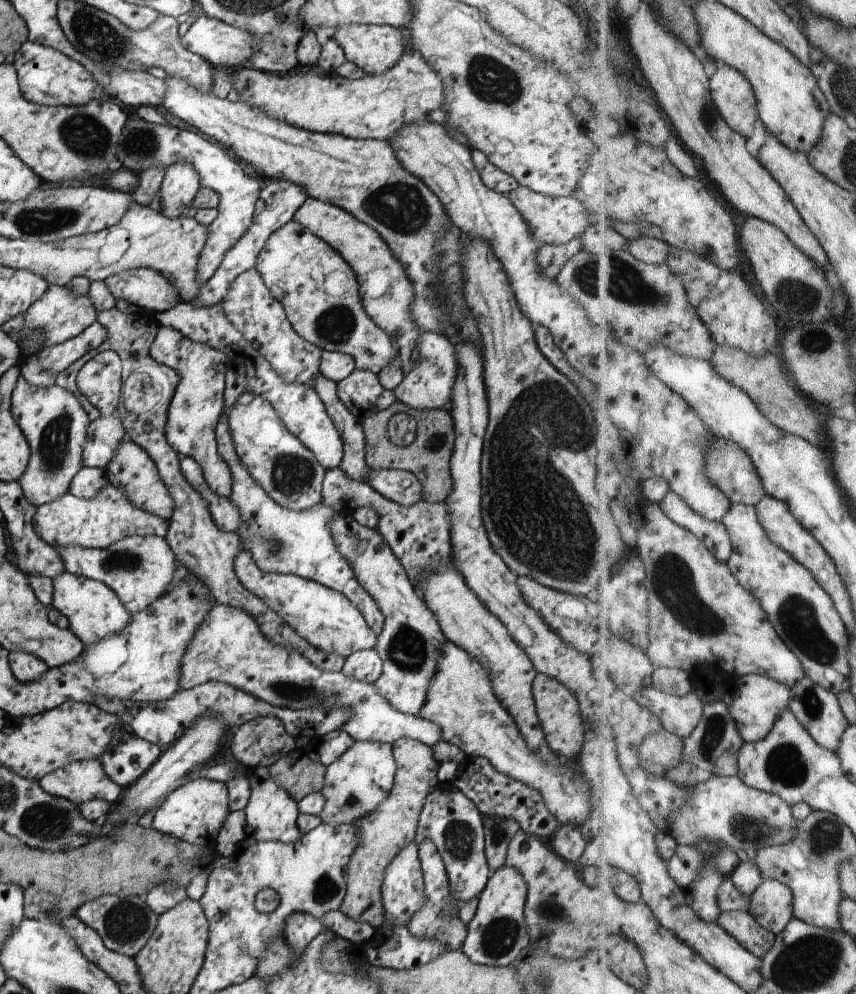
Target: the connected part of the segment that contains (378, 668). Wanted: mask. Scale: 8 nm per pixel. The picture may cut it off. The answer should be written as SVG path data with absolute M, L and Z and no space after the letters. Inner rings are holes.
M364 649L346 657L341 672L354 680L375 683L382 670L383 662L376 649Z

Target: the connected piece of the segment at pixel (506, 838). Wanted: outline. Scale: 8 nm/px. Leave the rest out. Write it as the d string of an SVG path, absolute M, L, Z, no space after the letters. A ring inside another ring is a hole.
M500 817L486 830L484 850L491 874L505 865L508 843L519 830L520 825L514 819Z

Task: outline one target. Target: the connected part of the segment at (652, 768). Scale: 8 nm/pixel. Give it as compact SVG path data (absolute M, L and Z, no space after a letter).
M668 729L654 733L643 742L642 764L650 772L664 777L682 762L685 746L685 738Z

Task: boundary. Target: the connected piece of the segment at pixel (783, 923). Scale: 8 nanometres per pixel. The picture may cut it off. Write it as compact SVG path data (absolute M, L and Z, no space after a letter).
M767 880L751 896L751 908L764 928L780 935L796 918L794 889L783 882Z

